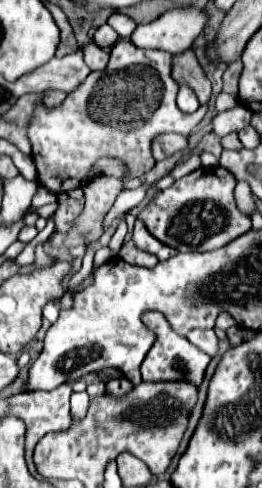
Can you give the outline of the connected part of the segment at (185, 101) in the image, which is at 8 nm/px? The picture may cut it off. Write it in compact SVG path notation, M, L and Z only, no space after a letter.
M180 84L178 108L180 108L182 112L196 112L196 108L198 108L198 102L196 102L196 98L194 98L194 92L192 92L188 86L184 86L184 84Z

